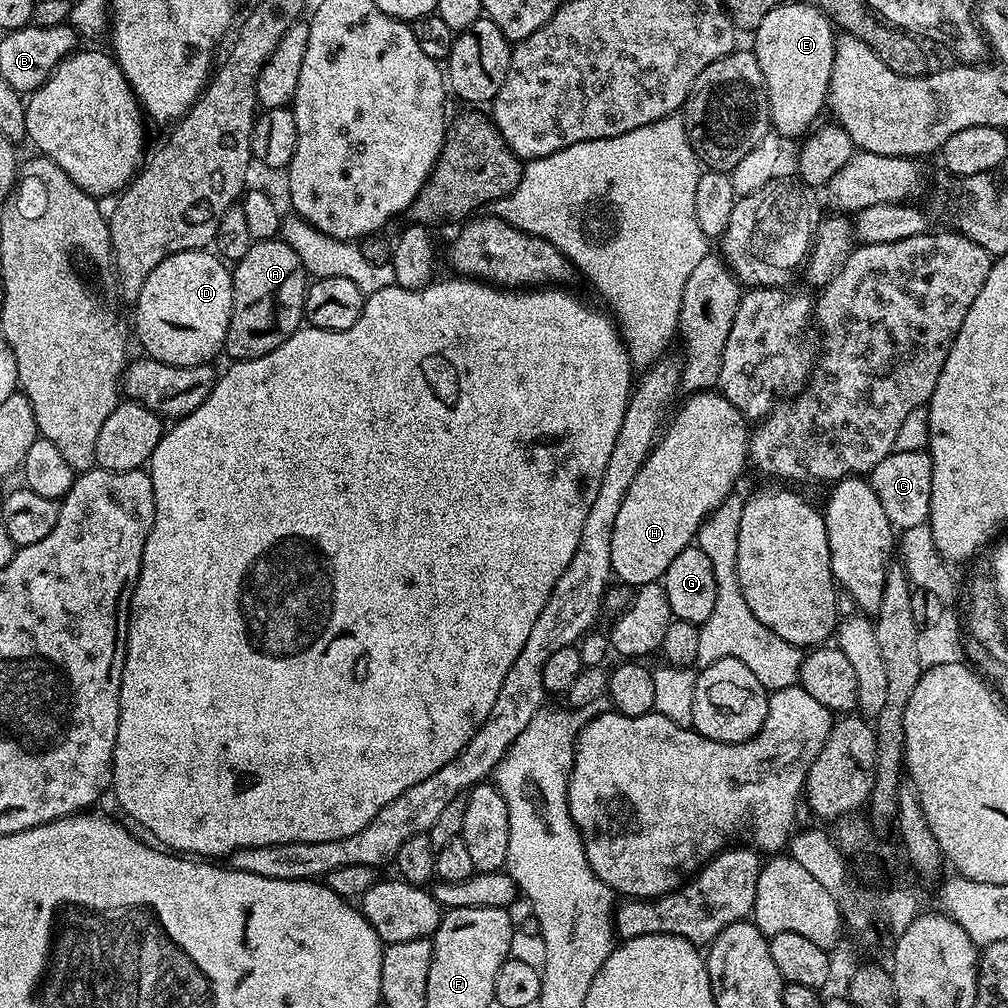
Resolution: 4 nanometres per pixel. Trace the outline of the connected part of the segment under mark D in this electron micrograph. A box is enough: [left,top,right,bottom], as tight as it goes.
[134,251,232,366]

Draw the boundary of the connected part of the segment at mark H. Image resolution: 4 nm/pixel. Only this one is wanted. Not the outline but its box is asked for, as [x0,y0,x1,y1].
[610,390,750,585]

